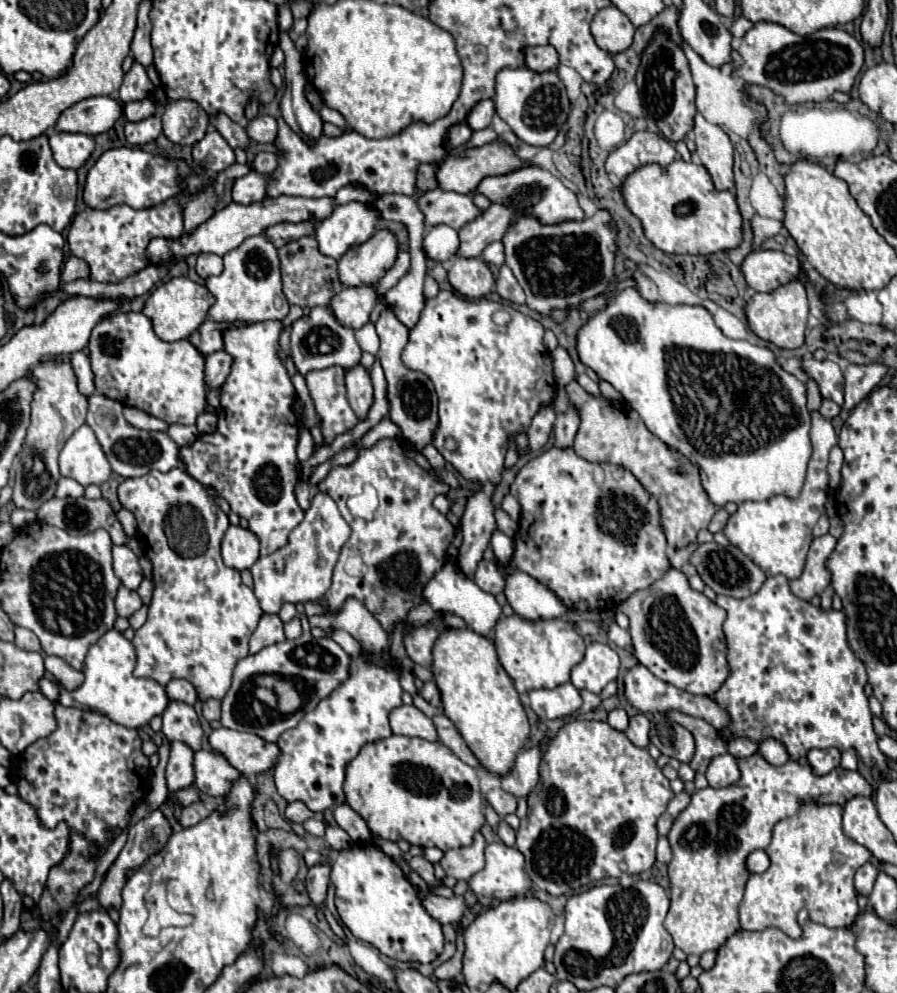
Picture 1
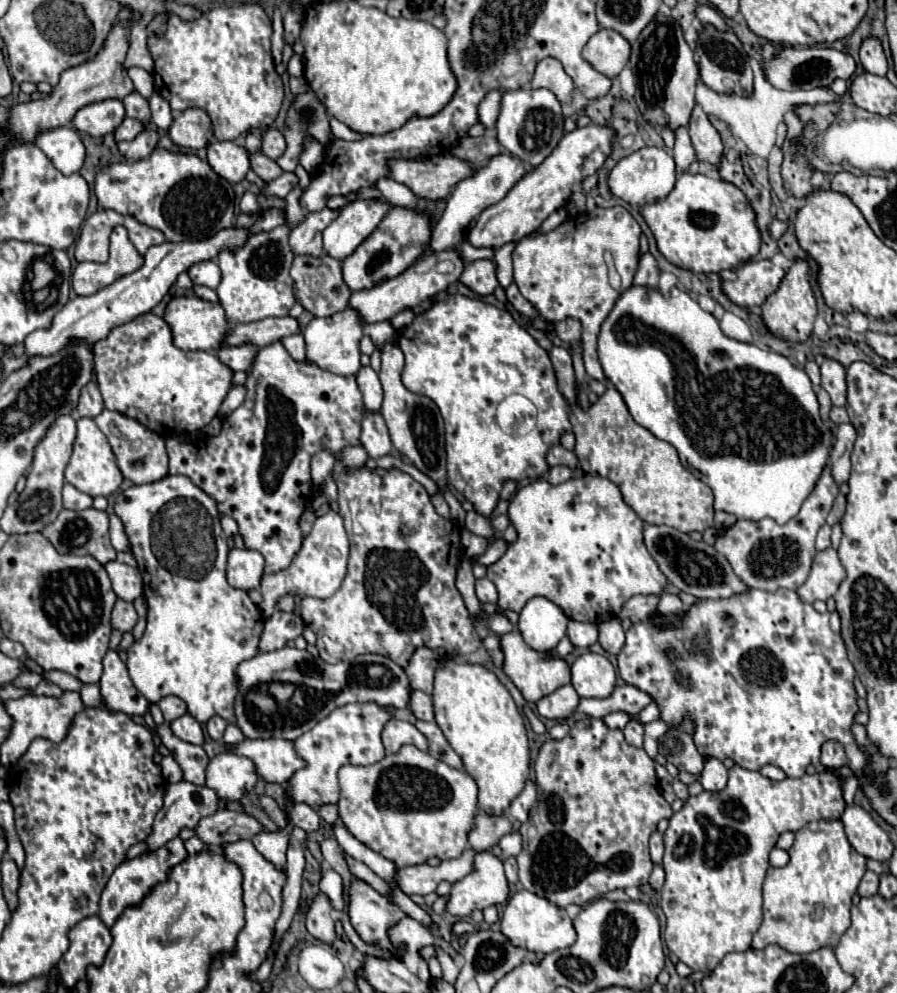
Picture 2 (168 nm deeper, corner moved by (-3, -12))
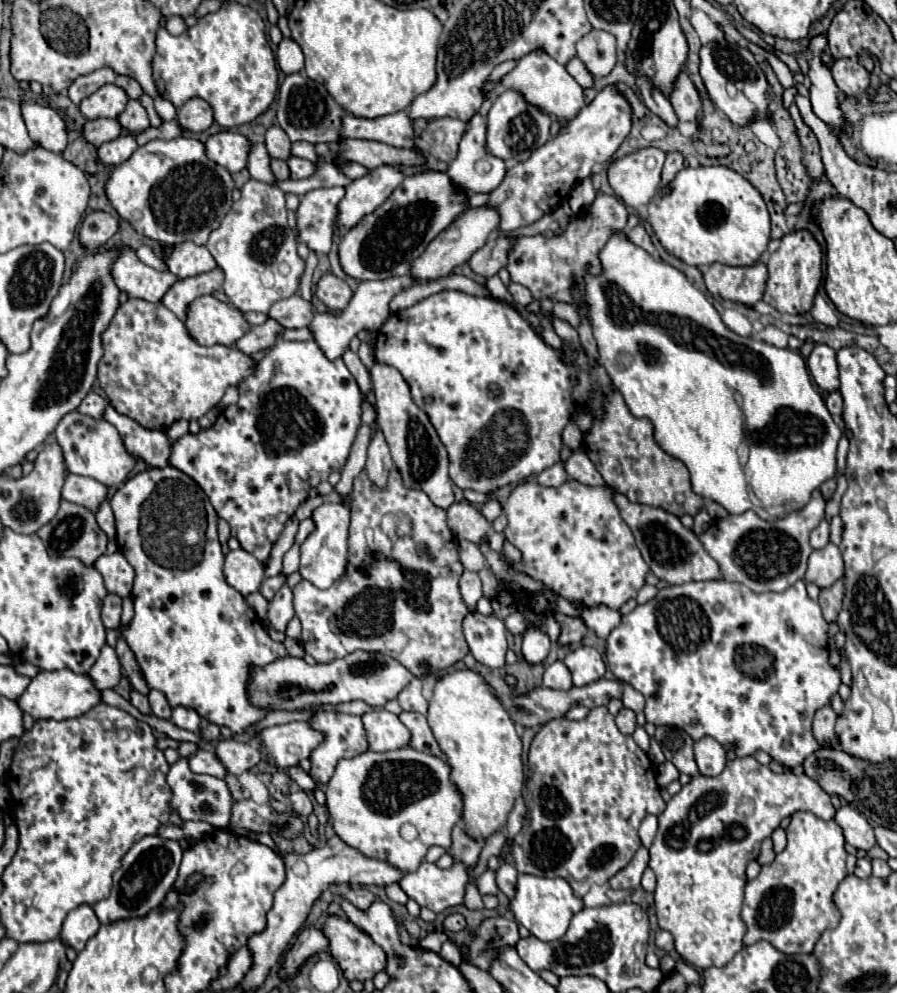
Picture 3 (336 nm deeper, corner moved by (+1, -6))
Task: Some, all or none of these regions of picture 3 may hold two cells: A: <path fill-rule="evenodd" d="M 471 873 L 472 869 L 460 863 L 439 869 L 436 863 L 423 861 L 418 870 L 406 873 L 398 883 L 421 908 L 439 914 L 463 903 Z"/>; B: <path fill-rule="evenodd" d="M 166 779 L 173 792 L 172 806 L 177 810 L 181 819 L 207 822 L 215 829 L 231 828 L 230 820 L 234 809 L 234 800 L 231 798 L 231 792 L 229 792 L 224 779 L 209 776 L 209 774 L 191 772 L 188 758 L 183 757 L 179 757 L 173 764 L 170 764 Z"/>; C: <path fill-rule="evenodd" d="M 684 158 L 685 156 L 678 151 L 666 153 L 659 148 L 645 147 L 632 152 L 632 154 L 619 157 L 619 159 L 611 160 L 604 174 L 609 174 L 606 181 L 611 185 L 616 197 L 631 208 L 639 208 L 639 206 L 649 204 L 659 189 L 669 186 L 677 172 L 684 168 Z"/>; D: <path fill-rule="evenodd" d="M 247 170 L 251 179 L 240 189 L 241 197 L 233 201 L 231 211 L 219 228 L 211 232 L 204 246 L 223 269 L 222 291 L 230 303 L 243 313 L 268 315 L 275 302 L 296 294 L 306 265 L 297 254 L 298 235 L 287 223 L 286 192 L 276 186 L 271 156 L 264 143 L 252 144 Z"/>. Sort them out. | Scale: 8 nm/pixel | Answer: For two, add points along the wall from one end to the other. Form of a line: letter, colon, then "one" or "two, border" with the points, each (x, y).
A: one
B: one
C: two, border (666, 153), (661, 168), (660, 188)
D: two, border (251, 177), (263, 181), (275, 185)

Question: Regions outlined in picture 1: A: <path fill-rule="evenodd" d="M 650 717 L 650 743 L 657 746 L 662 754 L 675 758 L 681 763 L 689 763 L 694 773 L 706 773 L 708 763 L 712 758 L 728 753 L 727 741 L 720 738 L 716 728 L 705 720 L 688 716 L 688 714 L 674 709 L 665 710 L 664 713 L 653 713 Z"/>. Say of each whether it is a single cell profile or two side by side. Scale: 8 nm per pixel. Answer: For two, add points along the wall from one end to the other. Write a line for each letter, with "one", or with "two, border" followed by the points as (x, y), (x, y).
A: two, border (662, 715), (671, 721), (680, 723), (691, 733), (694, 740), (694, 753), (688, 762)

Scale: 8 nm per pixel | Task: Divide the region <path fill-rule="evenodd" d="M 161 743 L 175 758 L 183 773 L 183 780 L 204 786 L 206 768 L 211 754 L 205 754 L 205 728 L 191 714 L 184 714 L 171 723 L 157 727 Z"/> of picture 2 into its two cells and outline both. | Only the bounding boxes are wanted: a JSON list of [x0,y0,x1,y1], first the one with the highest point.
[[168,714,206,746],[157,723,211,786]]

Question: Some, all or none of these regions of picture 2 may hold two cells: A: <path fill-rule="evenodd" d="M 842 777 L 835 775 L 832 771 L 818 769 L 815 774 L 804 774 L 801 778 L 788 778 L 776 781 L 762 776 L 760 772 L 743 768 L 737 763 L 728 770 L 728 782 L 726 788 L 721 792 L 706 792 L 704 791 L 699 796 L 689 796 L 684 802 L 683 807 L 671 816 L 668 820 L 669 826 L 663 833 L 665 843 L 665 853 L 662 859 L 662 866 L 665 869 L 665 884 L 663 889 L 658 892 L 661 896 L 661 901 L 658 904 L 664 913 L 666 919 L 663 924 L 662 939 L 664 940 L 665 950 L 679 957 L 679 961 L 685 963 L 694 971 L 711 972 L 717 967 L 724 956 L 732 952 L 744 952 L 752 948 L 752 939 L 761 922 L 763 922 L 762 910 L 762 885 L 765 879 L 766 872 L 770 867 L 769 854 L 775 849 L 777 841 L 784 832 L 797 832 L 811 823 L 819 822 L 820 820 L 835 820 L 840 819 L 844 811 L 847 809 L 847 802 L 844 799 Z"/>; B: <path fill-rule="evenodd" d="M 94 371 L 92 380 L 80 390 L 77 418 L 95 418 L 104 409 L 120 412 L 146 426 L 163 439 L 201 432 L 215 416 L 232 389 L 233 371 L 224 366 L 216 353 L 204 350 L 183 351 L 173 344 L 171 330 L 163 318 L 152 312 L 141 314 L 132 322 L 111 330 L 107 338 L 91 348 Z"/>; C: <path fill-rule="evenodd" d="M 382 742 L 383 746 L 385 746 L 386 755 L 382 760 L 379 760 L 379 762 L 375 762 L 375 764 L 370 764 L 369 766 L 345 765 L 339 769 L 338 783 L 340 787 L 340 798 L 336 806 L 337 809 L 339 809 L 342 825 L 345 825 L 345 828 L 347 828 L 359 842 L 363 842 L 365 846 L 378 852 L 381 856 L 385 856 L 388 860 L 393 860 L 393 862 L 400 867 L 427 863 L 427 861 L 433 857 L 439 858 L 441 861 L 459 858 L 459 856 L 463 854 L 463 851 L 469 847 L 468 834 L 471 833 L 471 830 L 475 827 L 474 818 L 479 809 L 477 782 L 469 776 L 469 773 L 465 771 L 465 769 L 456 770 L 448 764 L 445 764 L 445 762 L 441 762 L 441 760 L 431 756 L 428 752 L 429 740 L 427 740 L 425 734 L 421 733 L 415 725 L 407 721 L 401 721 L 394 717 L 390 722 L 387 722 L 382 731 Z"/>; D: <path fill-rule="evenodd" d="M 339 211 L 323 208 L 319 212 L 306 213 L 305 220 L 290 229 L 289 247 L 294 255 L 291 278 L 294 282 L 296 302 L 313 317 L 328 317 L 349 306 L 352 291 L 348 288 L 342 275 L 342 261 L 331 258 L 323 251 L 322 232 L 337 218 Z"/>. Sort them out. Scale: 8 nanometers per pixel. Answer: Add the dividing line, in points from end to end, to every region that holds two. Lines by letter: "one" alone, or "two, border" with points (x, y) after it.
A: one
B: two, border (94, 377), (100, 393), (105, 408)
C: two, border (427, 751), (412, 744), (406, 744), (396, 751), (386, 754)
D: two, border (325, 254), (322, 256), (309, 254), (294, 255)

